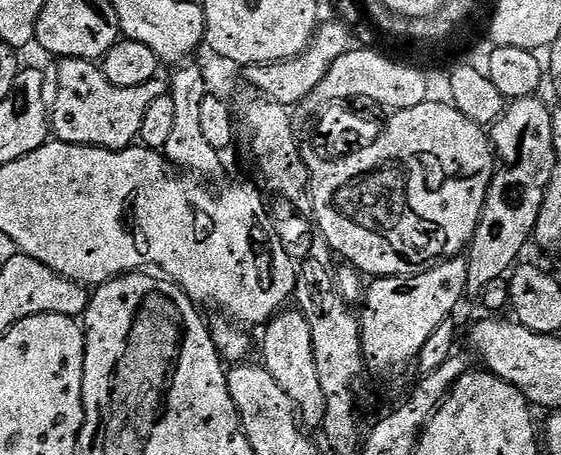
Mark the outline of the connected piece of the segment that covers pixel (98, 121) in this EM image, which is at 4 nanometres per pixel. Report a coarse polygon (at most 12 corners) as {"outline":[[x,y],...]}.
{"outline":[[62,59],[54,141],[127,148],[166,95],[158,78],[115,86],[94,61]]}

